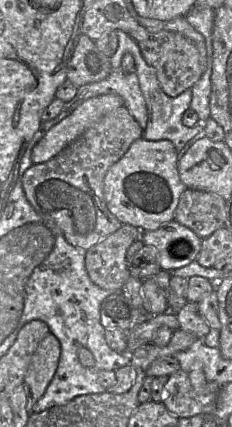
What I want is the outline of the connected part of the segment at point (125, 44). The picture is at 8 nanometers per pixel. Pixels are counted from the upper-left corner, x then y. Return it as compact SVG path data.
M123 31L116 32L119 39L119 45L115 54L110 57L111 66L113 69L121 68L122 57L126 53L131 54L134 58L136 74L139 79L139 86L148 111L148 123L146 129L144 130L143 138L148 141L171 141L177 152L182 151L188 141L190 141L193 137L204 133L205 122L199 120L199 122L193 127L187 127L182 123L183 113L190 108L192 90L188 89L177 97L169 97L165 94L157 80L156 70L146 63L136 41Z

